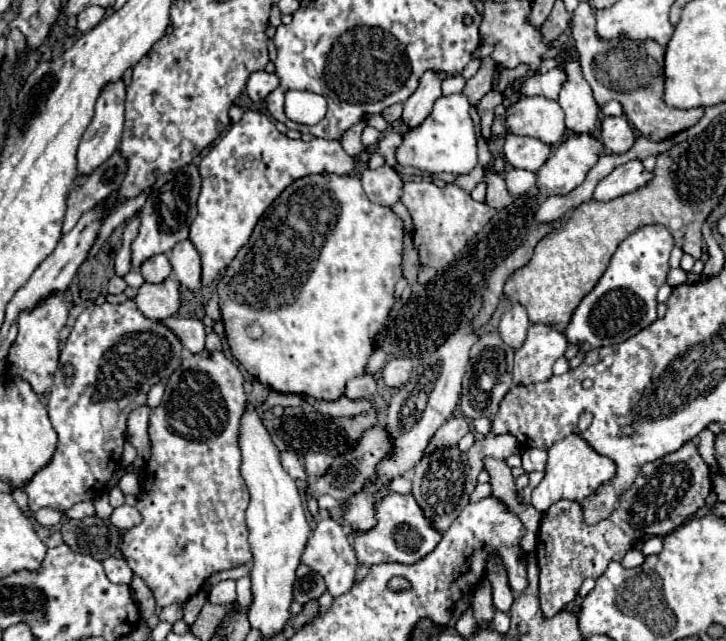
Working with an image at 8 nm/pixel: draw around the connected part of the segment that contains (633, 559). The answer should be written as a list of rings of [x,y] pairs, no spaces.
[[[631,549],[631,551],[623,557],[621,565],[623,565],[625,569],[633,569],[633,567],[641,567],[643,561],[645,561],[645,555],[643,555],[639,549]]]

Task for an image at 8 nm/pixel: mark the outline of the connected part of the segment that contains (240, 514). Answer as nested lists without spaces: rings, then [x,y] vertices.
[[[207,349],[183,359],[179,371],[175,371],[175,375],[167,381],[161,405],[151,411],[151,459],[143,467],[143,491],[137,501],[143,523],[131,531],[125,531],[121,551],[133,569],[133,575],[147,583],[159,607],[185,603],[201,589],[211,573],[253,561],[249,531],[245,525],[249,489],[241,477],[239,449],[241,417],[245,411],[247,395],[243,391],[241,371],[223,355],[223,351]]]

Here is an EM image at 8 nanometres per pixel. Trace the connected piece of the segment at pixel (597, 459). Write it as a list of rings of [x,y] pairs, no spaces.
[[[569,435],[569,437],[561,439],[547,453],[549,453],[549,461],[547,461],[545,477],[533,489],[533,497],[531,497],[531,505],[539,513],[545,513],[555,501],[561,501],[561,499],[583,503],[587,497],[595,495],[601,485],[609,483],[615,477],[615,473],[617,473],[615,463],[611,459],[607,459],[607,457],[591,451],[591,447],[587,445],[587,441],[579,439],[579,435]]]

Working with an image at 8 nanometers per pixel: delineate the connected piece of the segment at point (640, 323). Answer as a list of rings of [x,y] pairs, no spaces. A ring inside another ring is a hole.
[[[659,225],[641,227],[631,237],[627,237],[617,247],[595,289],[575,309],[575,315],[569,323],[571,329],[567,329],[569,343],[605,347],[621,343],[649,327],[657,319],[657,289],[659,283],[665,283],[673,245],[671,233]]]

